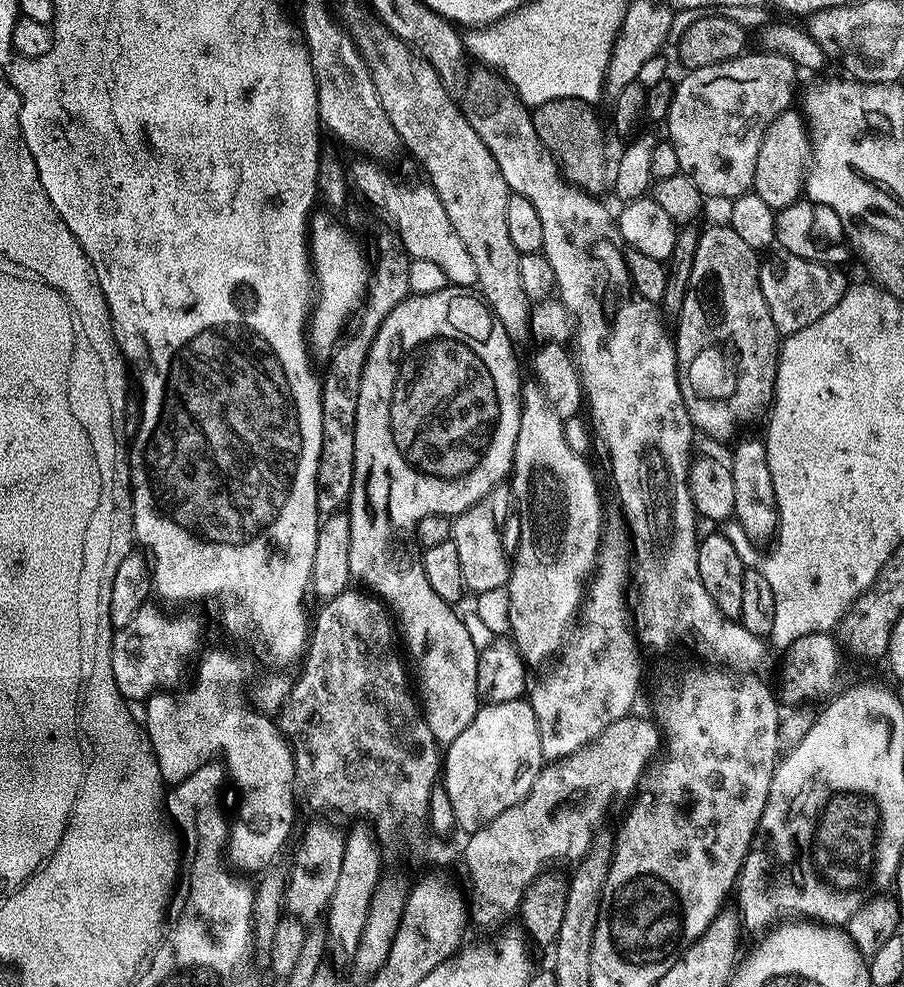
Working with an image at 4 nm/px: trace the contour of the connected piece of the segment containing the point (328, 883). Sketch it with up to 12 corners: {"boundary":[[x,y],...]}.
{"boundary":[[305,830],[282,888],[305,926],[327,913],[342,870],[343,831]]}

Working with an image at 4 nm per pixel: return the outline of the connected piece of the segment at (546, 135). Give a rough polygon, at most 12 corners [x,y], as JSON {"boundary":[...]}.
{"boundary":[[558,98],[531,109],[540,144],[589,196],[614,184],[591,103]]}

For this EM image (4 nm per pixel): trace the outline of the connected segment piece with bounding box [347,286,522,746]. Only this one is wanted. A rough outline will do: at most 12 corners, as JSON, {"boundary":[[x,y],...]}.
{"boundary":[[409,295],[358,390],[350,570],[436,743],[478,649],[386,528],[509,479],[522,375],[479,295]]}

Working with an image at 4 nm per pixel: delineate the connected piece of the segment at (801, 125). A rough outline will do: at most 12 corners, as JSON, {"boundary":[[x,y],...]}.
{"boundary":[[796,110],[762,138],[752,188],[774,209],[801,199],[814,144]]}

